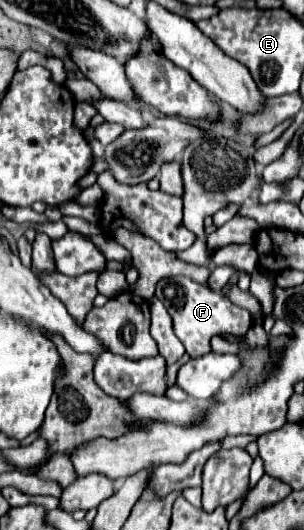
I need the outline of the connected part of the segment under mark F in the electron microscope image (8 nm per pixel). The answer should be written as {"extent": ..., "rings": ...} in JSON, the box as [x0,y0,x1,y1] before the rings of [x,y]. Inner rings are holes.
{"extent":[156,276,252,358],"rings":[[[174,276],[164,278],[156,284],[156,298],[166,306],[168,314],[174,320],[174,334],[180,338],[180,342],[186,346],[186,352],[196,358],[210,352],[210,338],[216,334],[246,334],[252,326],[252,314],[236,304],[232,304],[226,296],[218,292],[210,292],[206,286],[186,278],[186,276]],[[166,290],[172,290],[174,296],[166,296]]]}

